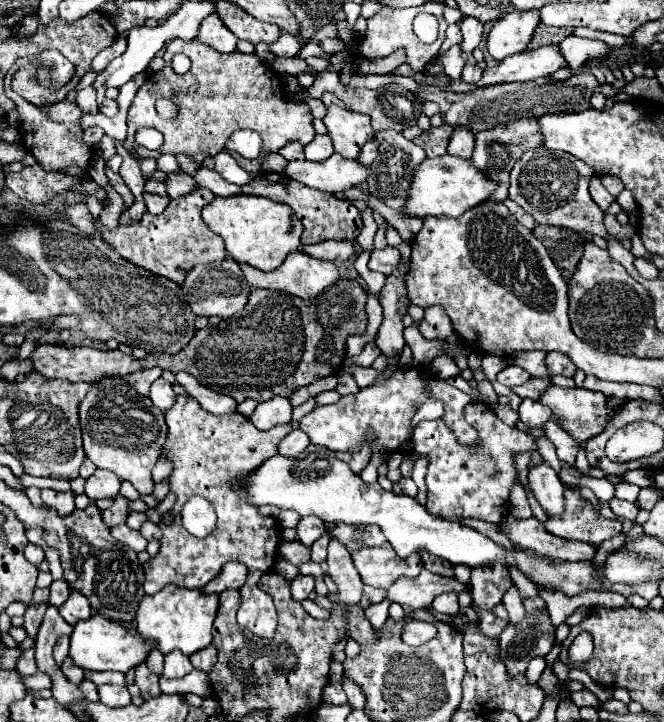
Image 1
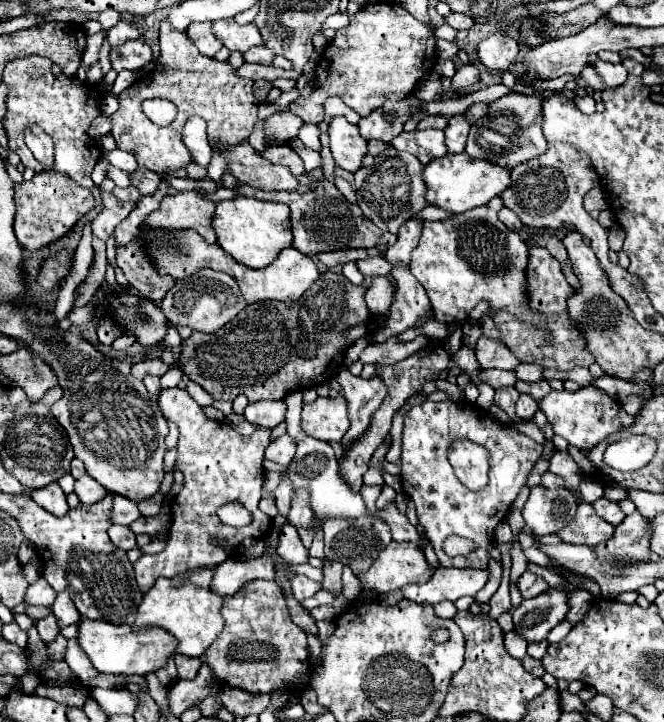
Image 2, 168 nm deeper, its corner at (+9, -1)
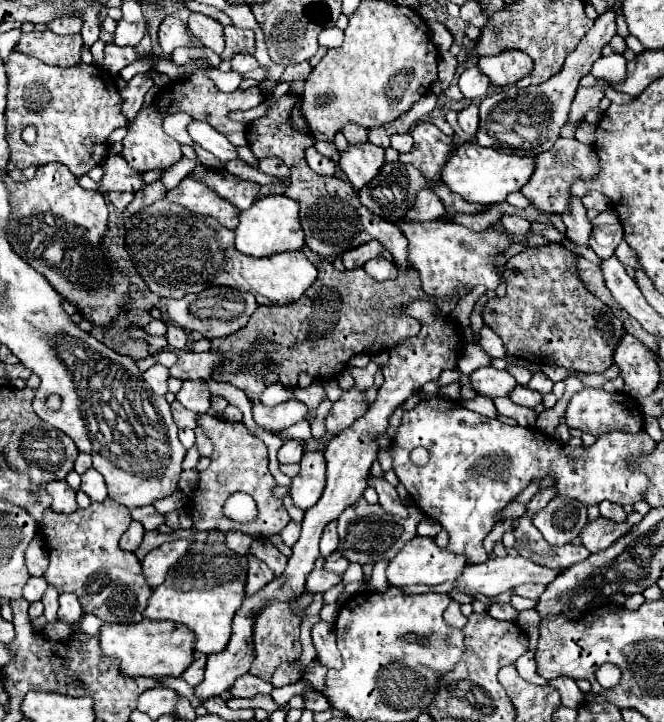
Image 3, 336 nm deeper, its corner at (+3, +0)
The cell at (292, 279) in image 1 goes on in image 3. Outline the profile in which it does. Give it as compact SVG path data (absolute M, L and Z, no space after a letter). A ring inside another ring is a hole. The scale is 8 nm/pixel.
M157 200L135 216L127 214L125 232L125 248L137 274L147 278L145 284L159 298L183 298L185 294L199 294L211 286L231 286L251 292L259 304L287 306L299 300L317 278L317 266L303 250L279 252L267 258L245 256L235 248L233 230L211 216L195 214L169 200Z

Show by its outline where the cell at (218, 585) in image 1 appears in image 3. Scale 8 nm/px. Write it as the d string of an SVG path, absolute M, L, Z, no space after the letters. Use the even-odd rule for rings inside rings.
M249 560L249 574L247 574L247 596L253 596L257 590L261 590L265 584L269 584L275 578L271 568L267 564L261 564L259 560Z

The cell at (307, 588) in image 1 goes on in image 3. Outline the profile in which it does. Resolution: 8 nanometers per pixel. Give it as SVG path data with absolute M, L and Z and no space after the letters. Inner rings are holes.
M313 570L309 576L307 576L307 592L325 592L333 586L337 586L339 582L343 580L343 574L337 574L337 572L329 572L329 570Z

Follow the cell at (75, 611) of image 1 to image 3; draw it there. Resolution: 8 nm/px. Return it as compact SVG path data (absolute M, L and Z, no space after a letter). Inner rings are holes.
M67 592L67 594L61 594L59 596L59 610L57 610L57 618L67 622L67 624L75 624L79 622L83 616L83 610L81 610L81 604L77 600L75 594Z

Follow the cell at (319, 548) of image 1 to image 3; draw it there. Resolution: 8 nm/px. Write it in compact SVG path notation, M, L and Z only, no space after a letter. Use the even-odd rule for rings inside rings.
M329 522L323 530L323 536L321 536L321 556L329 556L339 544L339 538L337 538L337 522Z

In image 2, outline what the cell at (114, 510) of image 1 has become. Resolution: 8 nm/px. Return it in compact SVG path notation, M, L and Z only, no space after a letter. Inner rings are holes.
M113 495L113 509L111 509L111 521L119 525L131 525L141 513L137 509L135 501L129 501L121 495Z

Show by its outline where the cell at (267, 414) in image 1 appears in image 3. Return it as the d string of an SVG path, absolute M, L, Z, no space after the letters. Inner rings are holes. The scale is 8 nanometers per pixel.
M287 400L273 408L263 406L263 404L253 404L253 420L257 422L257 426L269 432L279 432L305 420L307 412L309 412L307 406L299 400Z

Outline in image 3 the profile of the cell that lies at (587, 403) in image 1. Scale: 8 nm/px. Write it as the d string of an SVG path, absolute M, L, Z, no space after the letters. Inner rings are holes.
M595 388L579 390L565 412L565 420L569 428L579 428L581 432L589 432L593 436L601 436L603 432L621 430L621 432L639 432L643 430L643 410L635 400L631 400L623 392L605 392Z

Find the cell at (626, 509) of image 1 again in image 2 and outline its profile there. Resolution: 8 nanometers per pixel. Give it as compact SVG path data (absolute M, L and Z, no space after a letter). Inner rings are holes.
M597 499L593 503L593 509L595 509L595 513L599 517L603 517L611 525L619 525L623 521L623 517L625 517L625 513L619 509L619 505L609 501L609 499Z

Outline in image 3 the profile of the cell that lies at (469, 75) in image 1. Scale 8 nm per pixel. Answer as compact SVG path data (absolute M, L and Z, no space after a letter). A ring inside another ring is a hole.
M471 66L471 68L463 70L463 74L459 76L457 86L467 100L481 100L481 98L487 96L489 80L487 80L487 76L483 76L479 72L477 66Z

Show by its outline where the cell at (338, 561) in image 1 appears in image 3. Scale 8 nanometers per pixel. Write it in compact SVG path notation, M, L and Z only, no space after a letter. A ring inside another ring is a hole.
M273 602L265 606L257 618L255 618L255 630L253 630L253 644L255 644L255 660L251 664L249 674L261 678L261 680L271 680L275 668L281 662L295 662L301 656L301 642L299 642L299 620L301 616L293 612L285 602Z

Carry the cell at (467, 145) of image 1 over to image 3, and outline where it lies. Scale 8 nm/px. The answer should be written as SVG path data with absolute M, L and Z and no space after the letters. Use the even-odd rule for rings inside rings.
M469 104L459 112L459 126L467 134L477 134L479 128L479 108L477 104Z

